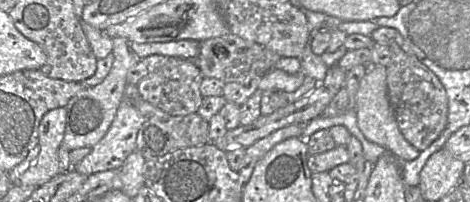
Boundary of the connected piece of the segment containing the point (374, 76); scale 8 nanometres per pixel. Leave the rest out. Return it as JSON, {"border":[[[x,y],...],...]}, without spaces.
{"border":[[[382,65],[367,67],[368,72],[361,80],[356,94],[356,113],[359,129],[367,140],[383,147],[402,162],[416,159],[420,155],[420,151],[410,144],[401,133],[389,101],[386,67]]]}

